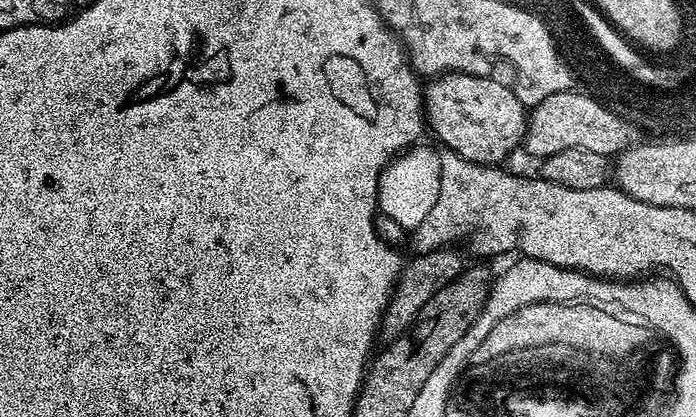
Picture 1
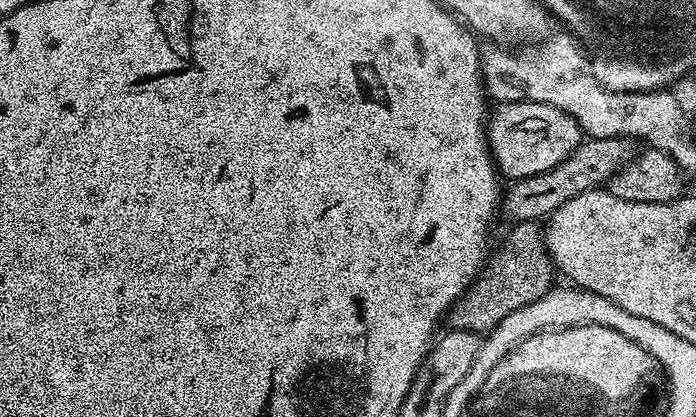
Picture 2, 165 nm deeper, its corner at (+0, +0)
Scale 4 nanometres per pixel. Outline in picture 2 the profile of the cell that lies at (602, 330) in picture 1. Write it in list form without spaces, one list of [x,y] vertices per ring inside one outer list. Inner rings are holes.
[[[583,324],[573,328],[554,328],[536,332],[510,350],[510,354],[486,374],[483,387],[496,388],[500,380],[524,376],[524,372],[568,372],[568,376],[584,376],[588,384],[596,384],[596,388],[608,392],[608,396],[624,396],[624,392],[648,372],[649,358],[651,354],[638,346],[638,342],[626,338],[626,334],[618,334],[618,330],[610,330],[610,326]]]

